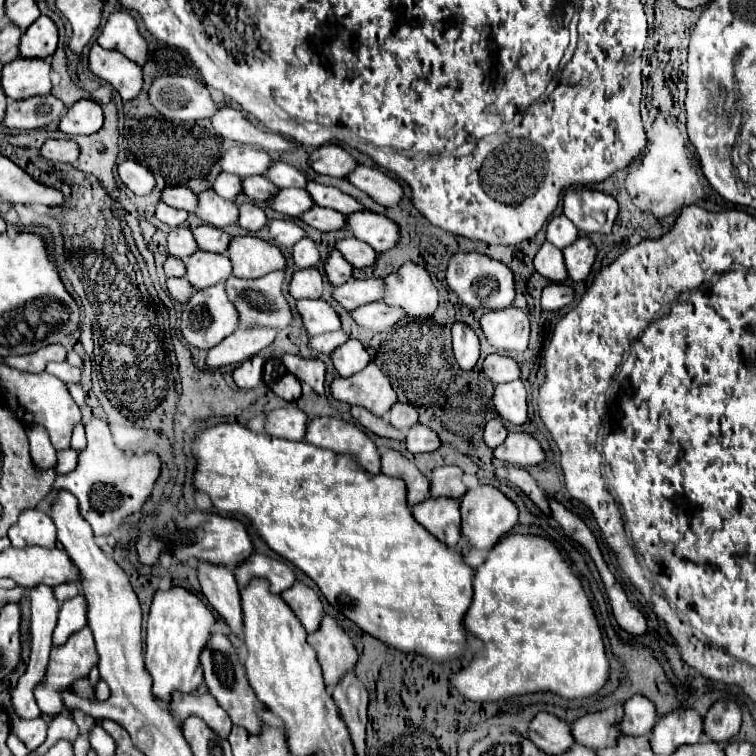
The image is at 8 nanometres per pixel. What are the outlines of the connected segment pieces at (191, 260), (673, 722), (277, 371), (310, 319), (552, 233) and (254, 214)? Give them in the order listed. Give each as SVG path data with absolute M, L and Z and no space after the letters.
M195 251L185 259L185 279L193 285L193 289L205 289L215 283L223 283L231 275L231 261L221 253L205 253Z
M675 709L661 717L649 737L655 755L671 755L681 745L699 743L703 737L703 719L693 709Z
M267 359L267 361L265 361L265 371L263 371L263 381L265 381L267 385L271 385L271 383L275 383L277 379L281 379L285 373L287 373L287 369L283 367L281 359Z
M301 299L301 301L297 301L295 309L303 319L307 335L323 335L323 333L331 333L331 331L341 329L339 315L323 299L317 299L317 301Z
M563 215L553 217L547 225L547 241L553 243L559 249L569 247L575 239L579 237L579 231L573 227L573 223L569 219L565 219Z
M243 203L239 205L239 219L237 219L237 225L255 233L259 231L263 225L267 223L267 217L265 217L265 211L259 209L257 205L253 203Z

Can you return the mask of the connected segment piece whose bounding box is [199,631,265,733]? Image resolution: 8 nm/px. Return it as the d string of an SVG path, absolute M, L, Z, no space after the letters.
M213 631L213 635L207 641L207 645L203 647L199 659L201 659L203 677L205 677L205 685L207 685L209 693L229 713L233 725L239 725L239 727L245 727L251 733L257 733L261 729L261 721L257 717L257 711L265 709L265 705L261 705L259 699L255 699L255 693L251 691L251 687L247 683L247 675L245 675L243 663L239 659L235 647L231 645L231 641L225 635Z

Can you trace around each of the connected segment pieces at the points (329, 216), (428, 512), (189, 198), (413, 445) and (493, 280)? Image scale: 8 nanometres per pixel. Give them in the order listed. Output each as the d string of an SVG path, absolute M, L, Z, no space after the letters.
M317 205L311 207L311 211L299 215L299 219L303 223L307 223L309 227L319 229L319 231L335 231L335 229L345 227L345 215L341 215L339 211L317 207Z
M433 499L413 505L411 513L419 525L423 525L431 535L435 535L447 547L455 547L461 539L461 513L459 501L455 499Z
M165 187L161 191L161 201L167 203L169 207L175 209L185 209L185 211L195 211L197 207L197 195L189 191L187 187Z
M419 423L409 429L407 439L405 439L405 447L409 453L431 453L441 447L441 441L435 431L431 431L431 429L427 431L427 427Z
M457 253L451 257L447 267L447 283L459 295L461 303L467 307L483 309L503 309L509 307L515 299L515 281L507 265L479 253Z

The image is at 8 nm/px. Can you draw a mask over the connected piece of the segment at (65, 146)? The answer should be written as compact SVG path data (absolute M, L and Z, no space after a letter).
M47 139L45 145L41 147L41 155L47 161L61 161L61 163L75 163L79 157L79 147L73 141L65 139Z

